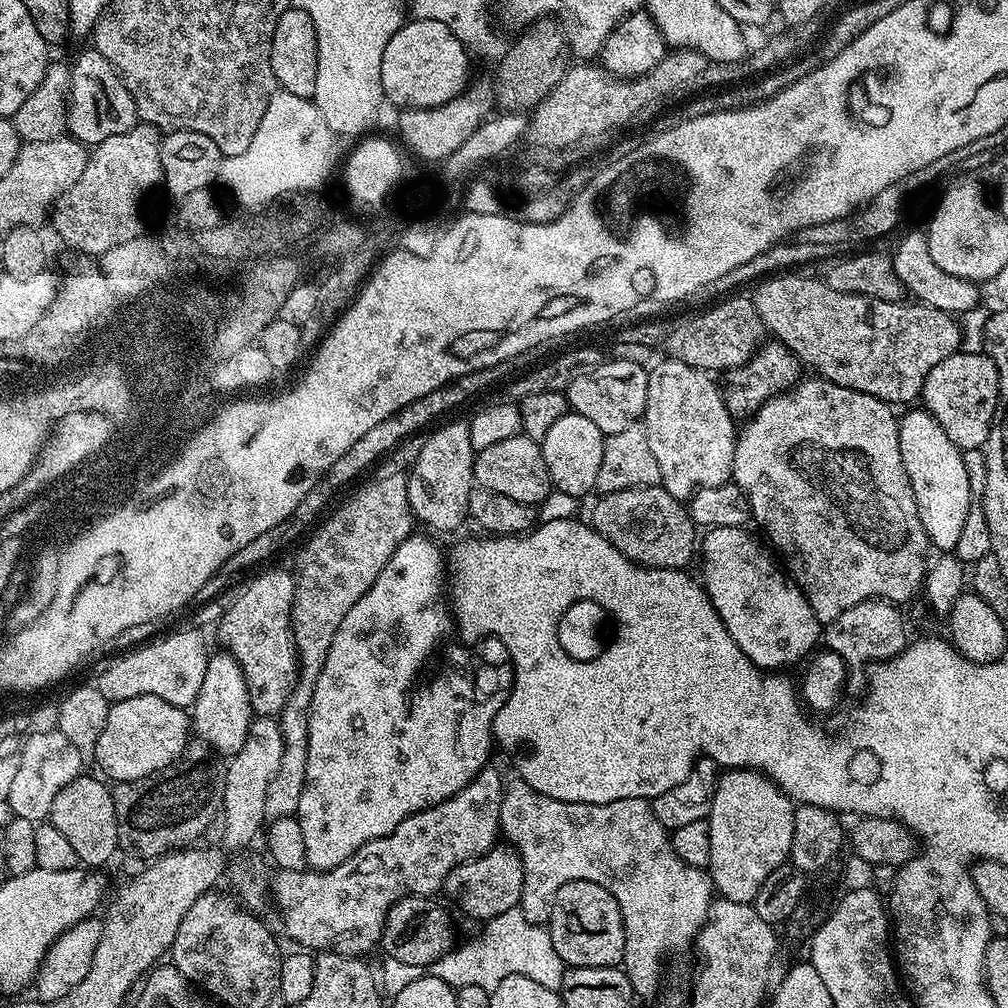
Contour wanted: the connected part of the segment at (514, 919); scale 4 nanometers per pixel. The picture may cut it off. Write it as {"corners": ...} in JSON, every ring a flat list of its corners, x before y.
{"corners":[[517,906,506,910,506,914,498,914,498,918,490,918,481,928,484,929,480,936,474,937,461,948,459,945,431,965,431,975,442,978,442,982,451,984,455,989,482,986,491,990,498,986,498,982,502,982,502,978,521,976,531,978,547,988,559,990,566,966,562,958,558,958,558,950,554,950,554,942,545,925,530,922]]}

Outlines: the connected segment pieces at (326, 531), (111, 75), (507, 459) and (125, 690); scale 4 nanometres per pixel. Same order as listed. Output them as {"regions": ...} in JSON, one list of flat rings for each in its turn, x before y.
{"regions":[[[403,471,392,472,362,485,326,520,311,533,313,536,308,541,303,541,300,561,294,567,296,593,292,603,292,641,296,644,298,679,278,717,284,749,282,762,278,762,278,774,266,790,264,815,268,818,290,816,299,809,302,786,306,782,308,707,314,698,316,676,322,674,326,654,330,654,330,642,334,642,342,618,346,618,354,602,374,586,396,547,413,535,414,517,408,501,407,475]],[[85,47,85,52,80,52,76,56,76,61,71,61,70,67,70,94,68,95,68,127,67,135,72,139,80,141,85,146,95,146,106,142,106,138,114,138,114,134,126,134,138,122,134,98,126,90,126,86,117,76,114,66,102,58,95,48]],[[523,434,494,442,494,446,486,446,486,450,476,452,472,475,479,487,506,494,506,498,514,498,514,502,523,504,540,506,553,492,552,479,546,470,539,443]],[[172,632,145,648,136,648,133,652,118,657,94,680,94,687,109,702,154,694,154,698,162,698,162,702,170,702,188,710,198,698,198,690,202,690,202,678,206,678,209,655,210,648,204,645,204,640,198,633]]]}

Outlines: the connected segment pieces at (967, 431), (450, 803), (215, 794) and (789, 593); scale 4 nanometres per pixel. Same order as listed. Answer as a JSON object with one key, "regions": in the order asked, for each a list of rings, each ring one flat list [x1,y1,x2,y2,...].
{"regions":[[[955,352,950,358,942,358,920,391,923,411,929,412,946,432,946,438,962,450,983,449,990,434,992,419,998,402,998,370,984,352]],[[485,766,458,794,454,794,446,802,430,806,421,812,410,814,390,834,378,838,374,842,366,842,346,862,331,868,329,872,315,870,280,870,271,877,270,896,276,899,280,907,280,920,284,923,284,932,293,940,293,945,313,953,337,952,343,956,363,957,379,945,380,935,386,922,386,914,394,902,404,896,431,897,432,892,444,888,444,879,451,874,453,868,468,860,478,858,495,848,500,831,500,807,506,787,506,780,493,766]],[[192,742,179,760,163,772,141,780,119,781,112,788,112,797,121,845,147,858,195,845,203,837,210,820,220,814,226,804,224,778,219,767,208,764,212,759,214,753,207,744]],[[718,526,703,533,698,544,699,559,704,559,702,583,712,603,713,613,722,618,722,626,730,638,734,638,738,650,742,650,756,668,784,670,787,664,798,663,815,644,821,643,822,625,814,610,810,610,810,602,778,563,777,557,767,547,764,549,748,531,747,527]]]}

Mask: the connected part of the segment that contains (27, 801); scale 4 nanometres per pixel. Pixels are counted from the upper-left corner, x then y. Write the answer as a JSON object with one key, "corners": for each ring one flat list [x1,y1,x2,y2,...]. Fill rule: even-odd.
{"corners":[[36,730,22,748,22,762,18,764,19,769,13,784,10,785,7,801,12,815,33,822,47,821,52,815,58,790,70,786,70,782,74,782,74,778,82,774,80,760,82,753,74,746,74,742,70,742,70,738,66,738,66,734,59,730]]}

